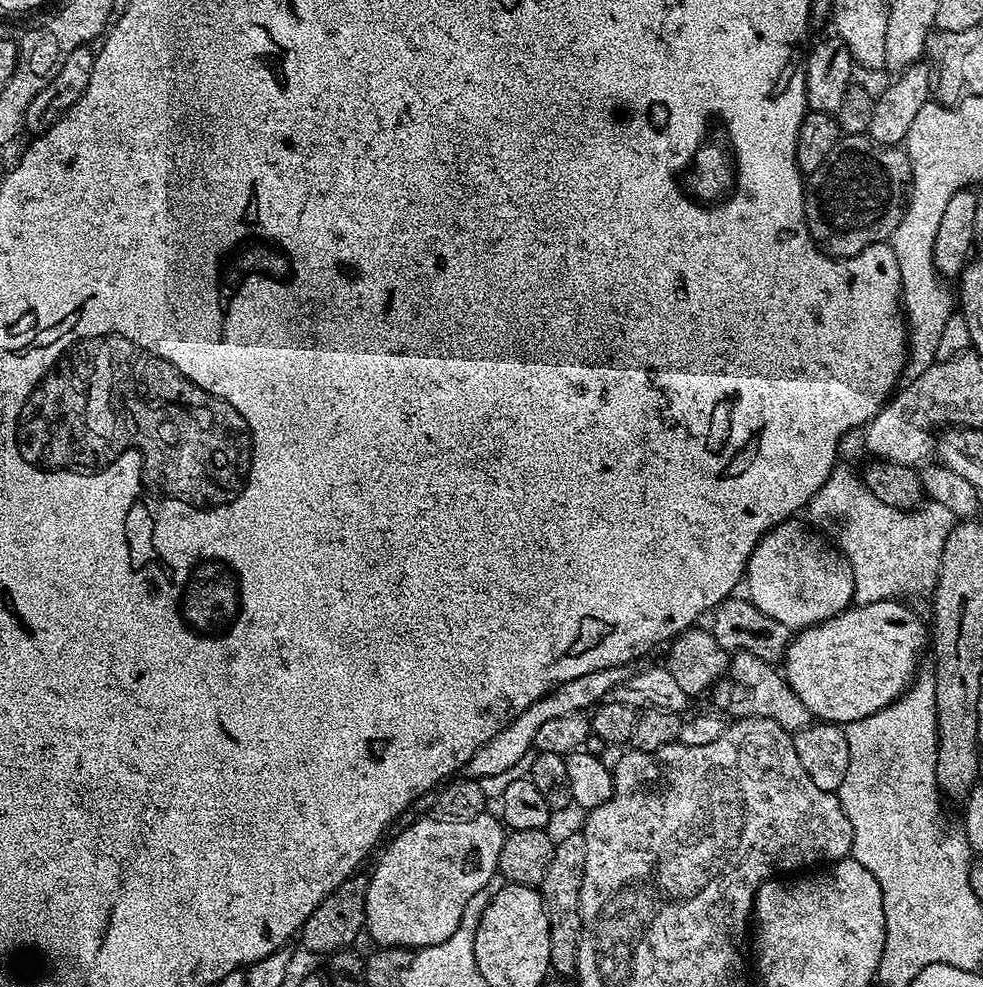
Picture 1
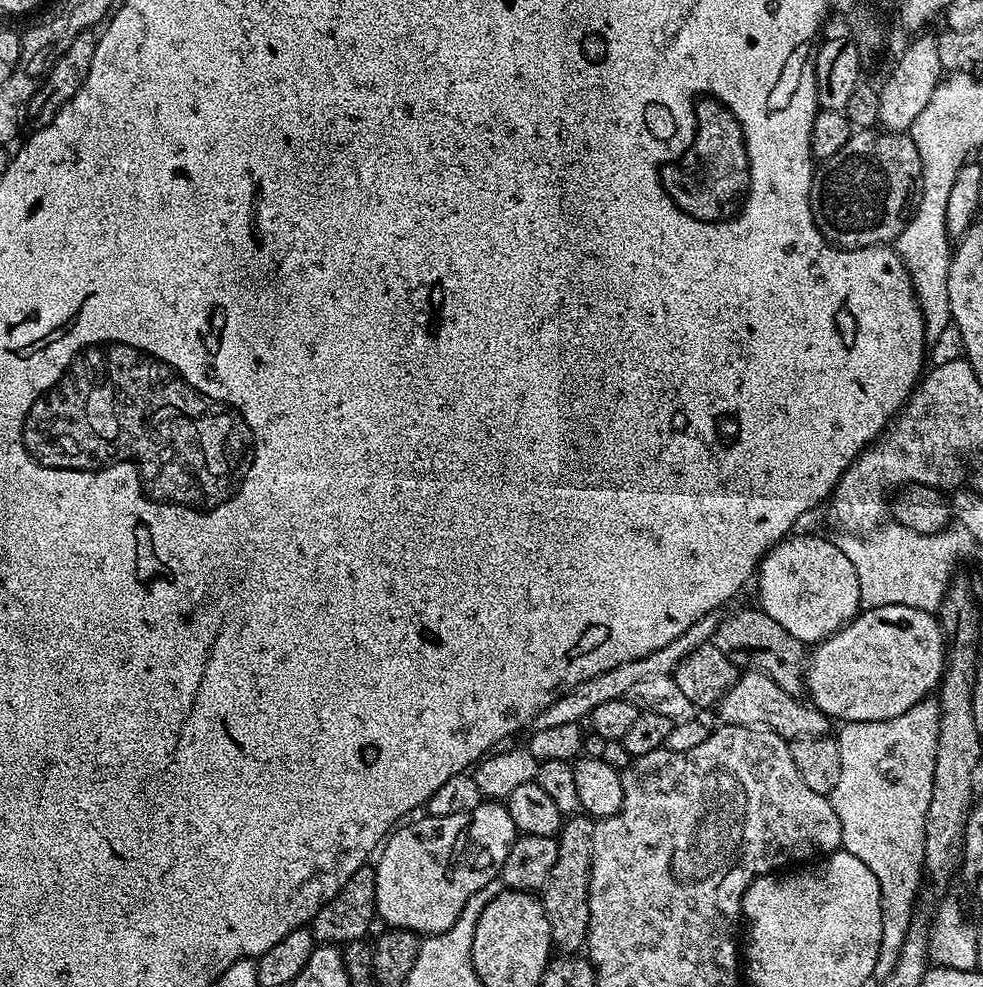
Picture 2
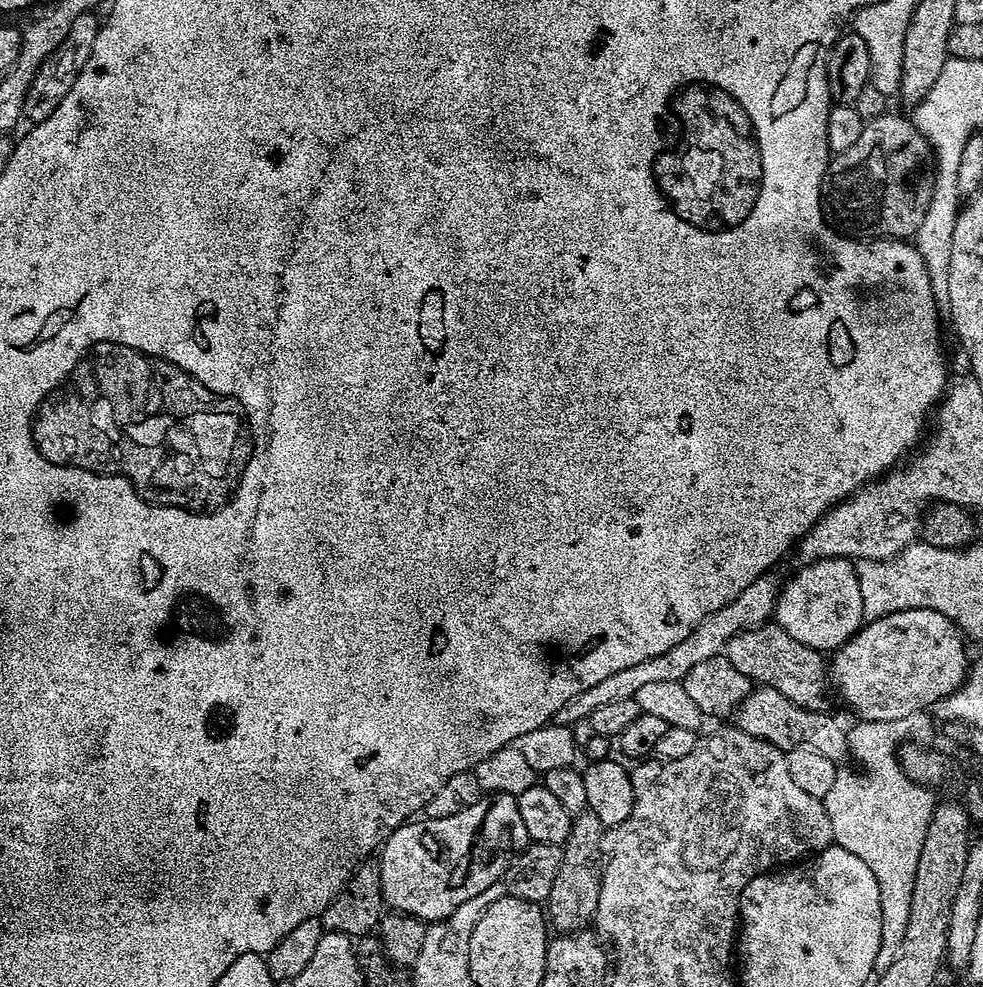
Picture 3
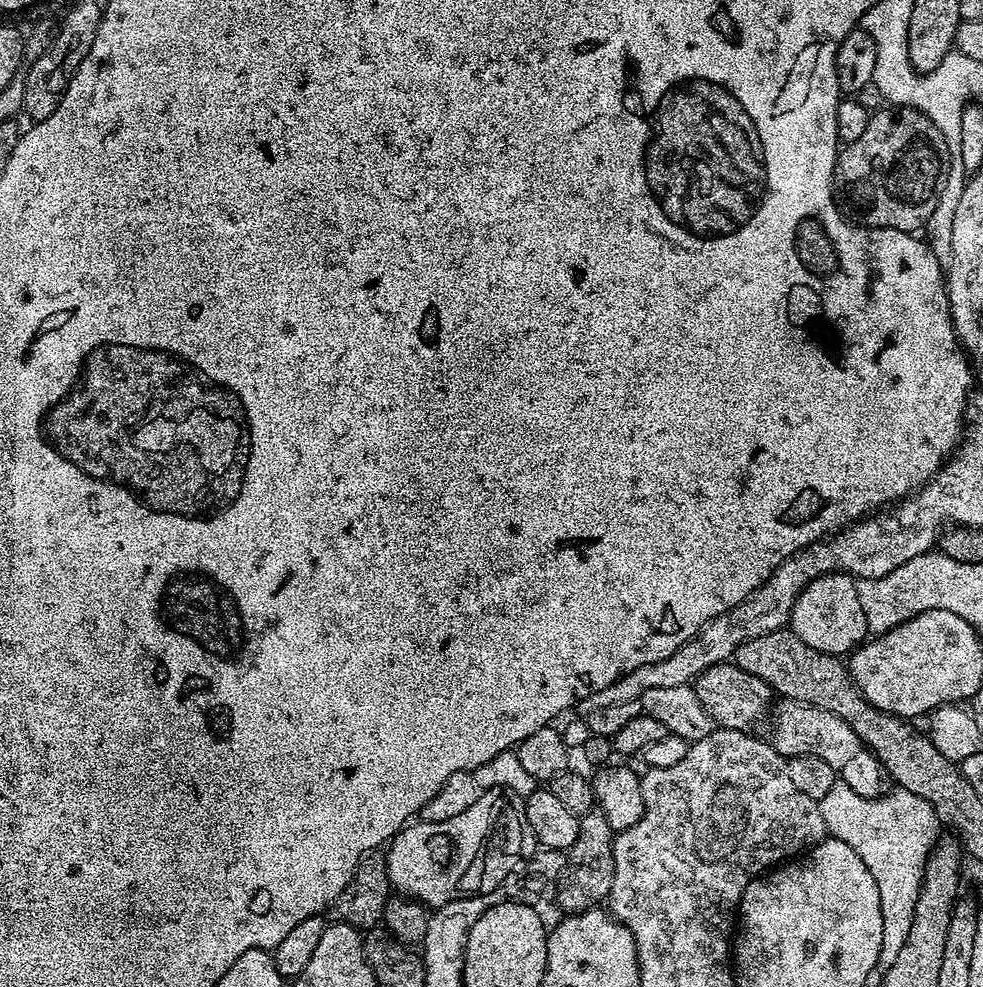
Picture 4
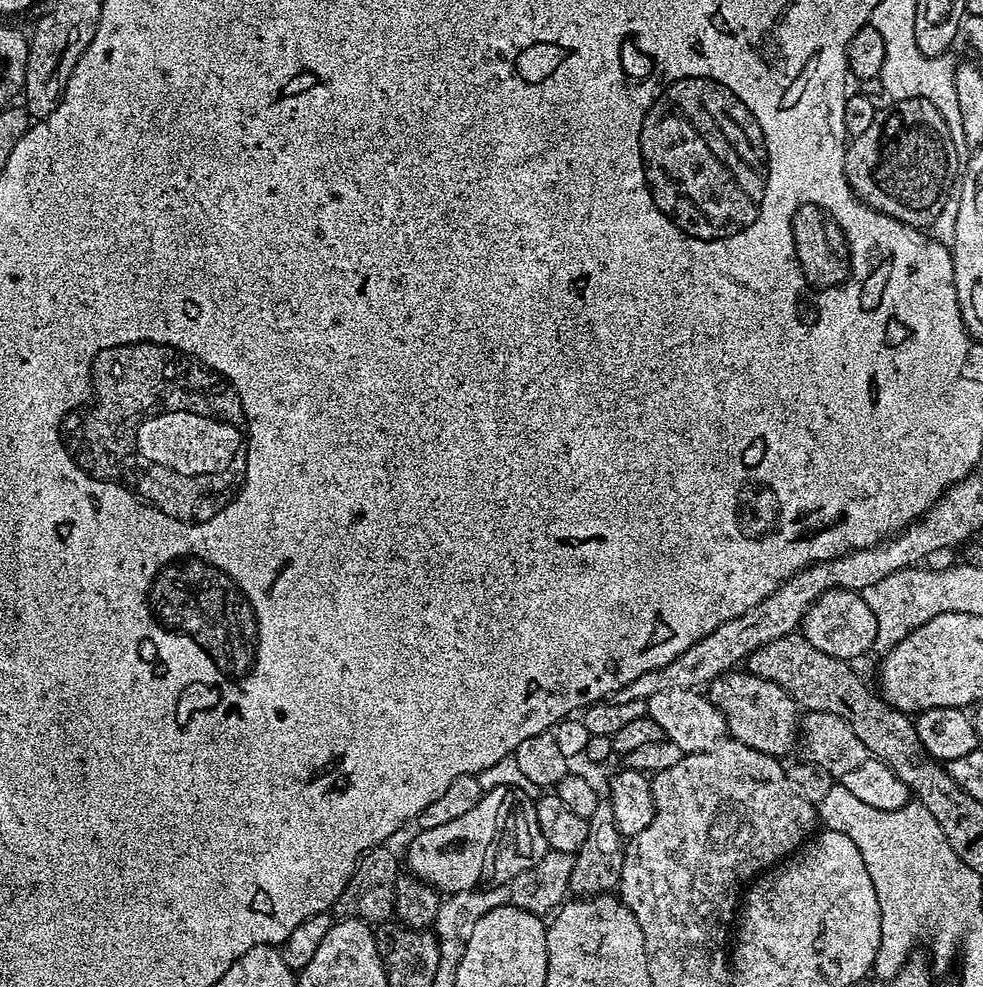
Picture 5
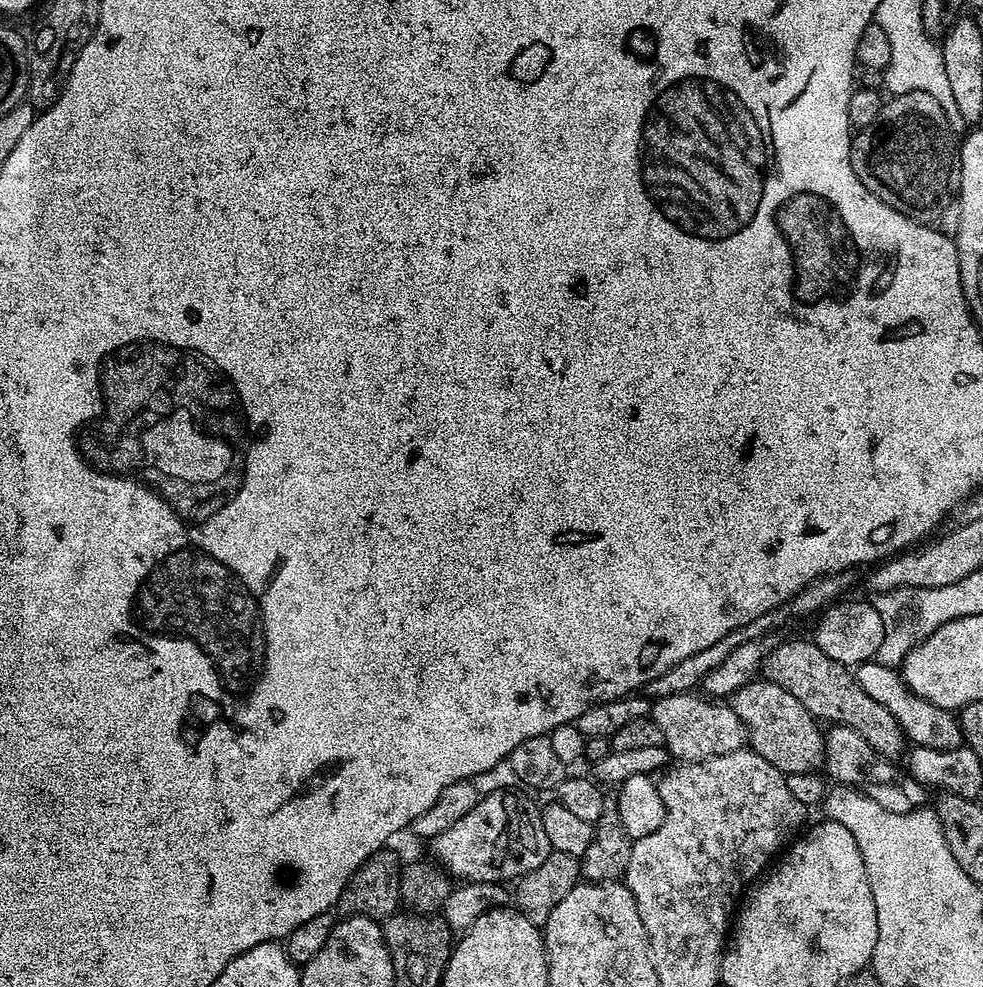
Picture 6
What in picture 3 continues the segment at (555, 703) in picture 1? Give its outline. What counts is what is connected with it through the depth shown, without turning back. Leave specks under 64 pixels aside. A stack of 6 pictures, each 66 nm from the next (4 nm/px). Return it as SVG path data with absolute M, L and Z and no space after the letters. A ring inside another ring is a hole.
M765 574L757 578L734 602L722 606L722 610L714 610L682 642L674 642L670 650L665 650L663 654L658 654L654 658L646 658L646 662L638 662L634 666L626 666L626 670L618 670L618 674L610 674L610 678L602 678L598 686L590 686L590 690L582 690L558 714L554 717L555 723L571 726L579 719L586 719L598 706L607 706L610 702L622 702L635 698L638 689L653 682L683 682L686 674L698 666L698 662L706 662L706 658L714 658L721 655L724 645L728 640L744 632L748 628L761 628L762 625L769 623L773 619L776 611L776 599L780 597L782 584L778 579L775 580L772 574Z

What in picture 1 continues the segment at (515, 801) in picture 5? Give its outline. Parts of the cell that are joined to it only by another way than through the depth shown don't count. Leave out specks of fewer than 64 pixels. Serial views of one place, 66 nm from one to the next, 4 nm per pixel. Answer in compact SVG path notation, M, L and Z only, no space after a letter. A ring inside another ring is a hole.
M485 814L470 822L446 822L435 818L416 820L389 842L376 869L368 876L364 926L366 936L373 940L373 945L419 950L446 942L446 938L458 930L458 922L462 922L462 914L466 911L466 902L470 902L470 898L474 898L486 882L494 879L500 866L506 828L495 815L492 816Z

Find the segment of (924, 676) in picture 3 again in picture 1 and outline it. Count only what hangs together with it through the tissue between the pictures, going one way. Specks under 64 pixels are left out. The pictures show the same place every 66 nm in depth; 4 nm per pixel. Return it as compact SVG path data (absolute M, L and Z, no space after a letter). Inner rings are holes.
M895 599L850 606L821 624L799 629L789 639L784 650L782 675L813 717L843 726L884 711L904 695L905 688L912 683L918 671L920 647L926 644L925 631L923 634L919 622L904 604L907 603Z

